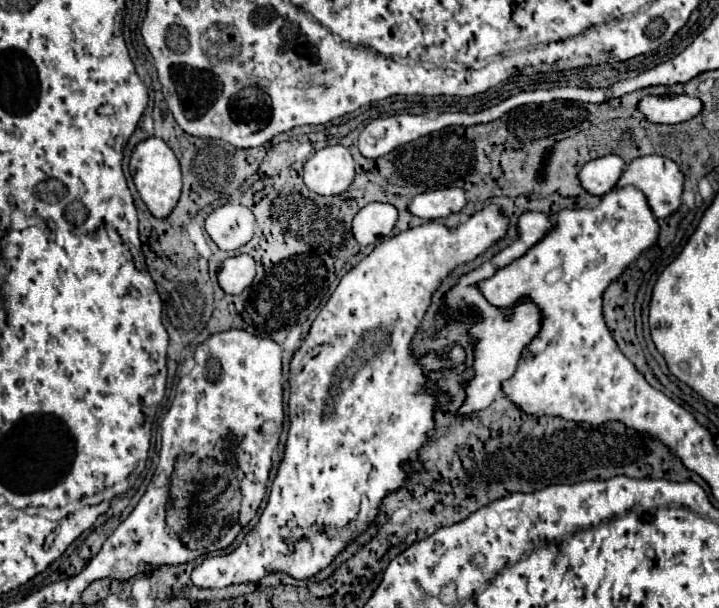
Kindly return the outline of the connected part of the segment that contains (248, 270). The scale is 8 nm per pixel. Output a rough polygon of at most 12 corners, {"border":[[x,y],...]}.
{"border":[[227,258],[217,274],[227,294],[241,294],[255,280],[255,260]]}

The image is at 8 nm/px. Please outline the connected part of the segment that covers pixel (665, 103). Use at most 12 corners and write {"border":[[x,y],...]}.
{"border":[[645,96],[639,110],[653,124],[679,124],[703,110],[699,98]]}

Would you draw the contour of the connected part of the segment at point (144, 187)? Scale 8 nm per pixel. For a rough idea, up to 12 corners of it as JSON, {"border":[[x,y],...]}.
{"border":[[161,138],[133,150],[129,172],[155,218],[181,196],[181,168]]}

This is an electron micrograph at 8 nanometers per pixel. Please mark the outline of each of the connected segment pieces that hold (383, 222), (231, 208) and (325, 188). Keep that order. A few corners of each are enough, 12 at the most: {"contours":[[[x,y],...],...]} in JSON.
{"contours":[[[371,202],[353,218],[361,246],[389,236],[397,208]],[[243,204],[209,214],[205,228],[221,250],[253,238],[255,216]],[[327,146],[305,164],[305,186],[343,194],[355,178],[345,146]]]}

